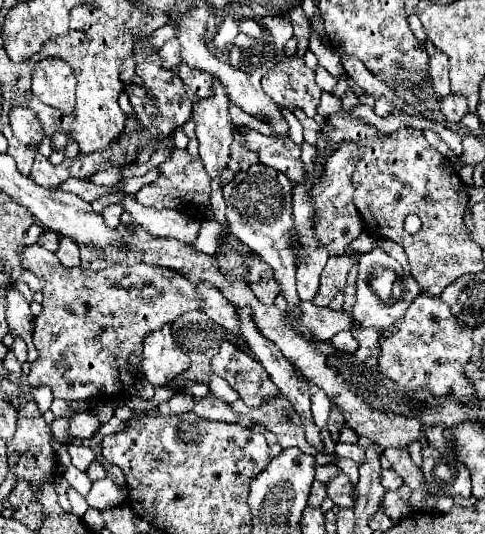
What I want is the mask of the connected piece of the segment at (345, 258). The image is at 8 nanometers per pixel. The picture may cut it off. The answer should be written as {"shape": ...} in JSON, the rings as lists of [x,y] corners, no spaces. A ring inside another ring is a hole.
{"shape":[[[360,254],[355,256],[341,255],[341,257],[331,257],[321,273],[321,285],[319,291],[313,299],[315,307],[327,307],[329,301],[345,289],[347,283],[347,273],[351,265],[356,264],[360,259]]]}

